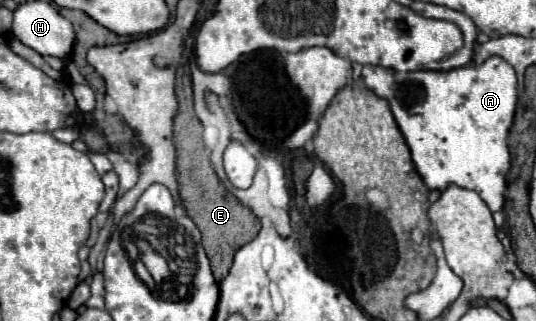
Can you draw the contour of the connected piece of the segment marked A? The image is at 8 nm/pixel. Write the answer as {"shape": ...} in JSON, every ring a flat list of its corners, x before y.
{"shape":[[493,56,485,60,481,66,469,64,447,72,399,72,383,66,363,66,363,80,369,90,373,90,379,98,389,102,397,126,403,132,411,150,415,168,421,174,427,188,443,192,449,184,457,184,461,188,477,192,491,212,499,212,503,208,503,192,507,186,505,174,509,170,507,134,517,108,517,76,505,60]]}

